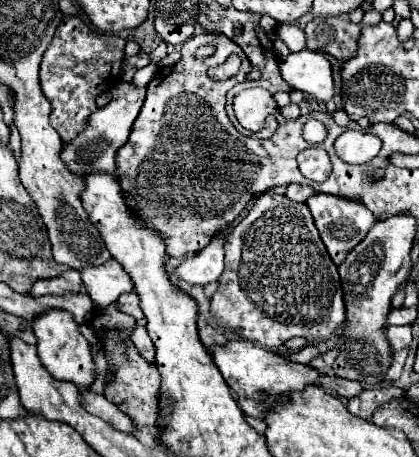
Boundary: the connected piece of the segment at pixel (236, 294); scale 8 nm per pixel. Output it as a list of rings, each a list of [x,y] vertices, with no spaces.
[[[266,191],[256,199],[248,215],[232,229],[226,239],[226,267],[218,281],[218,291],[212,295],[210,313],[214,321],[246,341],[256,341],[266,347],[280,347],[292,337],[304,337],[308,343],[322,343],[334,335],[344,323],[346,309],[340,289],[340,279],[334,261],[330,259],[308,205],[296,203],[286,195]]]

